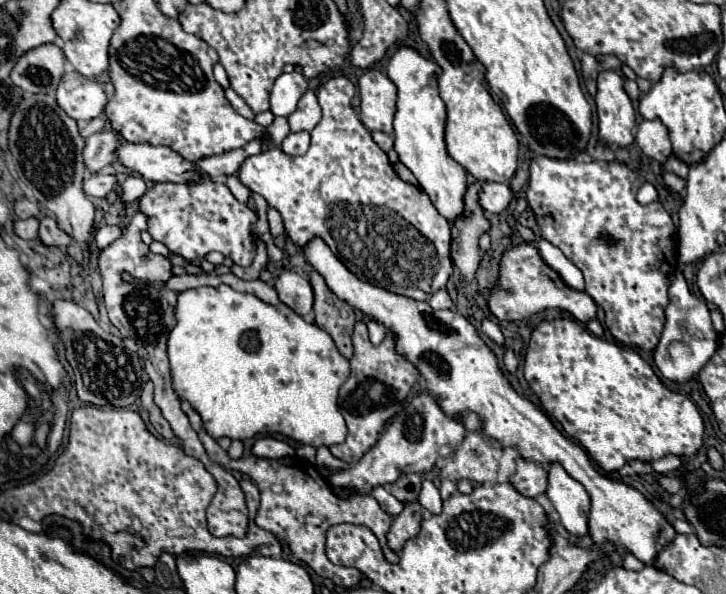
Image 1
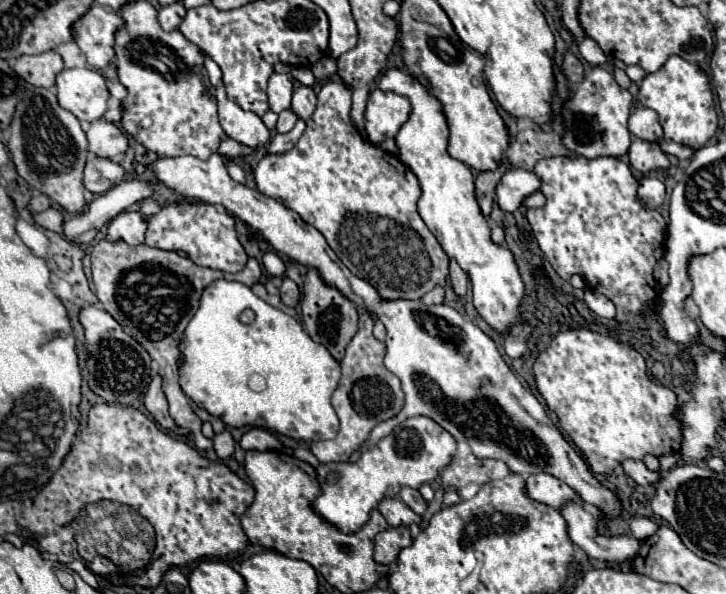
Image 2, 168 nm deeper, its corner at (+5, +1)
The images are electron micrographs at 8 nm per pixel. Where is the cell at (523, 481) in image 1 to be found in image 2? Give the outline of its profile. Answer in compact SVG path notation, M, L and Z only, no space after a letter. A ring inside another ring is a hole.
M544 472L532 474L526 478L526 494L532 500L542 502L552 508L560 508L566 500L580 500L578 494L568 484L560 482L552 474L544 474Z

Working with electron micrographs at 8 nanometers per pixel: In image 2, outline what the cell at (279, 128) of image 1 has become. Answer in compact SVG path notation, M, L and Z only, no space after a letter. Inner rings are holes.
M284 110L278 114L278 124L276 124L276 132L278 134L286 134L288 130L292 130L292 126L296 124L296 114L292 110Z

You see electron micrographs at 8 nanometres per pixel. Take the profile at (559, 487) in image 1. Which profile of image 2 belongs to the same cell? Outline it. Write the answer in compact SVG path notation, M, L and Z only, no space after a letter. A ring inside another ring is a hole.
M578 500L564 502L560 514L568 524L570 540L578 544L590 558L606 560L606 562L624 562L624 560L632 560L636 556L636 550L640 548L638 540L630 536L608 538L596 534L594 516Z

